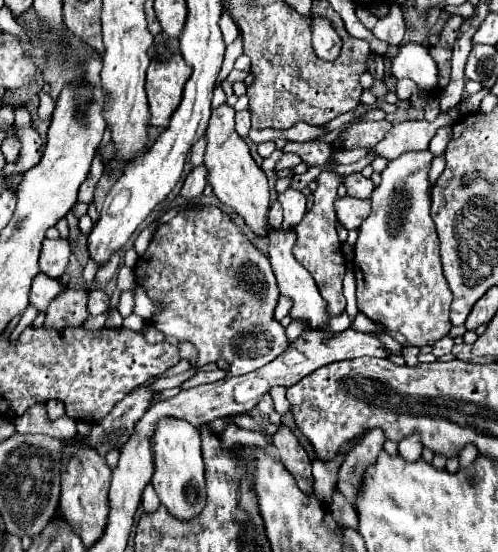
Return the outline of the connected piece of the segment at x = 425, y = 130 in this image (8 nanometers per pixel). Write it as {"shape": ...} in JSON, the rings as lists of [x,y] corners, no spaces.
{"shape":[[[457,107],[445,113],[440,113],[435,121],[405,121],[393,125],[393,129],[387,133],[383,141],[373,147],[373,151],[387,159],[397,159],[399,155],[407,151],[425,151],[429,147],[429,141],[433,139],[435,131],[445,125],[452,126],[460,115]]]}

